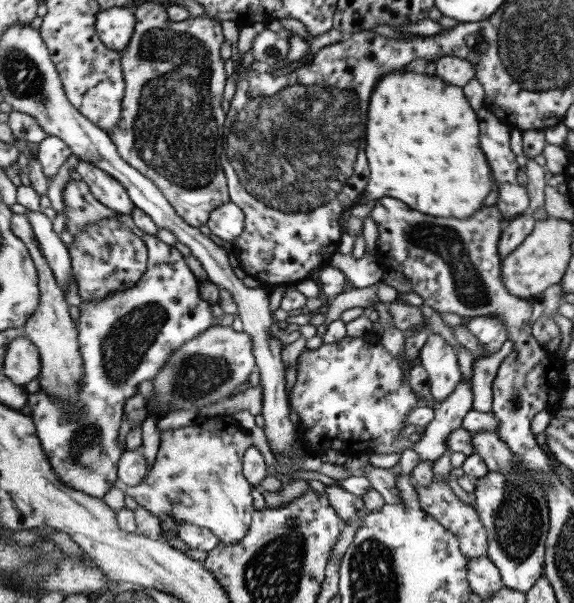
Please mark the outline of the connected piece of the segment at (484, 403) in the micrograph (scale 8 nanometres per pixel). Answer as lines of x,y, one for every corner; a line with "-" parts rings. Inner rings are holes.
504,340
500,348
489,356
479,358
472,364
473,376
470,391
472,391
472,409
478,412
491,412
491,384
500,362
512,351
511,340

